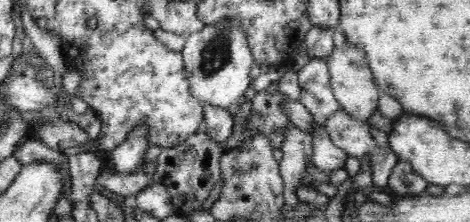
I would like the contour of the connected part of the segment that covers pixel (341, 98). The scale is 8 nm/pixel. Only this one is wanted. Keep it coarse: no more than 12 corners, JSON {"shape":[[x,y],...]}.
{"shape":[[341,39],[327,57],[343,111],[367,121],[381,91],[363,47]]}

